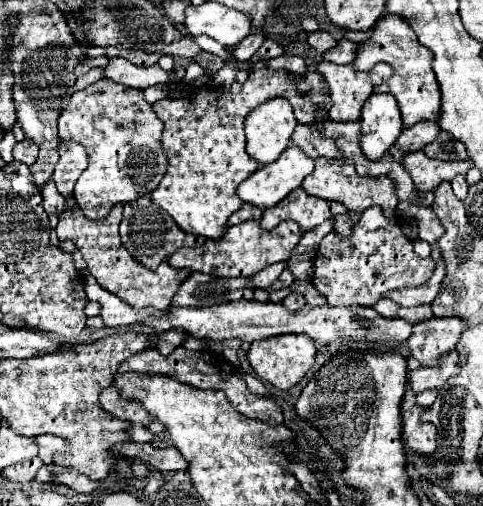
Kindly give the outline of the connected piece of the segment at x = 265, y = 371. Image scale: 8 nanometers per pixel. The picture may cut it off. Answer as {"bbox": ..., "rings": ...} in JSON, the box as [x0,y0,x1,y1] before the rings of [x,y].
{"bbox":[248,335,316,389],"rings":[[[280,335],[278,339],[264,339],[252,343],[248,351],[248,361],[256,371],[256,375],[278,389],[294,387],[310,371],[314,359],[316,359],[316,345],[308,335]]]}

